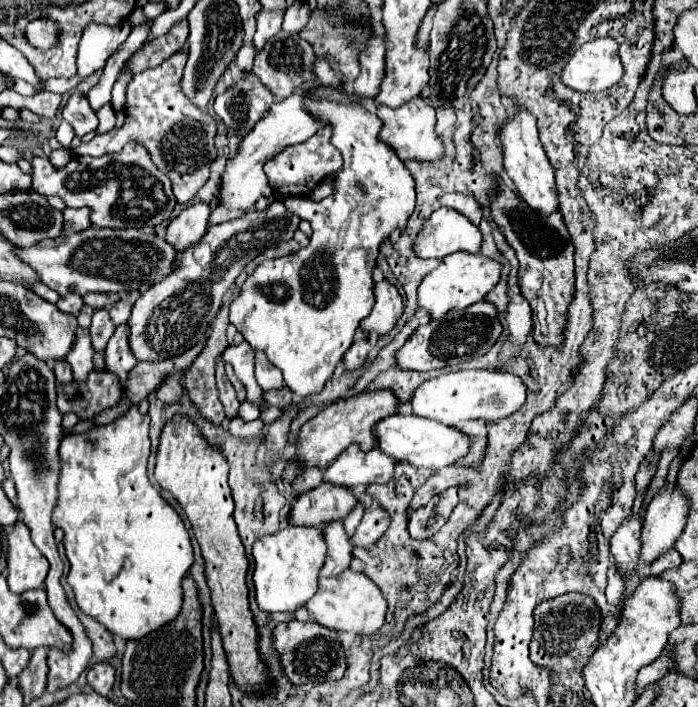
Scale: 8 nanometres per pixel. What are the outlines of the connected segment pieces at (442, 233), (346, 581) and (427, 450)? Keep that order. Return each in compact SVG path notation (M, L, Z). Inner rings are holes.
M437 208L415 238L413 252L419 258L445 258L453 252L479 252L481 232L465 216L451 208Z
M347 568L345 572L341 572L341 576L319 578L319 590L305 604L305 608L313 614L313 620L325 628L347 630L347 632L355 632L361 636L369 636L383 626L385 612L387 612L387 600L365 574L357 574Z
M393 414L383 418L379 424L375 424L375 448L379 448L383 454L391 456L397 462L407 462L415 468L427 468L427 470L439 470L449 464L455 464L469 452L469 438L459 432L457 428L439 424L435 420L427 420L413 414Z

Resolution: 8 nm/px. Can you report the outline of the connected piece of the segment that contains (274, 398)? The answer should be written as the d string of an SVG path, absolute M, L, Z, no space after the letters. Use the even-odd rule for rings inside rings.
M283 386L279 390L265 392L263 394L263 400L269 402L269 404L291 404L293 402L293 392L287 386Z

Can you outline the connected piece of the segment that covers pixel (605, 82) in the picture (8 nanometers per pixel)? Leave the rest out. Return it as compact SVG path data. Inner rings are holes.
M595 38L575 50L561 72L561 82L577 92L603 92L621 76L619 44L613 38Z

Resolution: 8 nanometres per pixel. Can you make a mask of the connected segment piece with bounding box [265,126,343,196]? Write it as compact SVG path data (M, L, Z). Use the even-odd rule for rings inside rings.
M323 126L307 142L285 148L283 152L279 152L279 156L271 158L265 164L265 174L269 178L271 188L275 188L275 192L279 192L283 196L295 196L295 194L307 194L309 196L313 192L313 188L323 178L341 170L343 168L343 158L339 158L339 150L329 140L331 140L331 128Z

